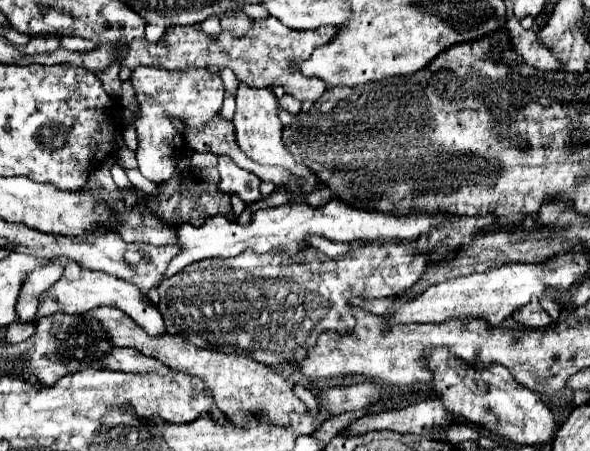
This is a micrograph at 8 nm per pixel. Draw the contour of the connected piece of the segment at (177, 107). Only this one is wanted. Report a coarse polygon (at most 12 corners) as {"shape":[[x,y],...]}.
{"shape":[[137,67],[137,161],[153,183],[181,157],[175,121],[203,129],[225,87],[211,71]]}

